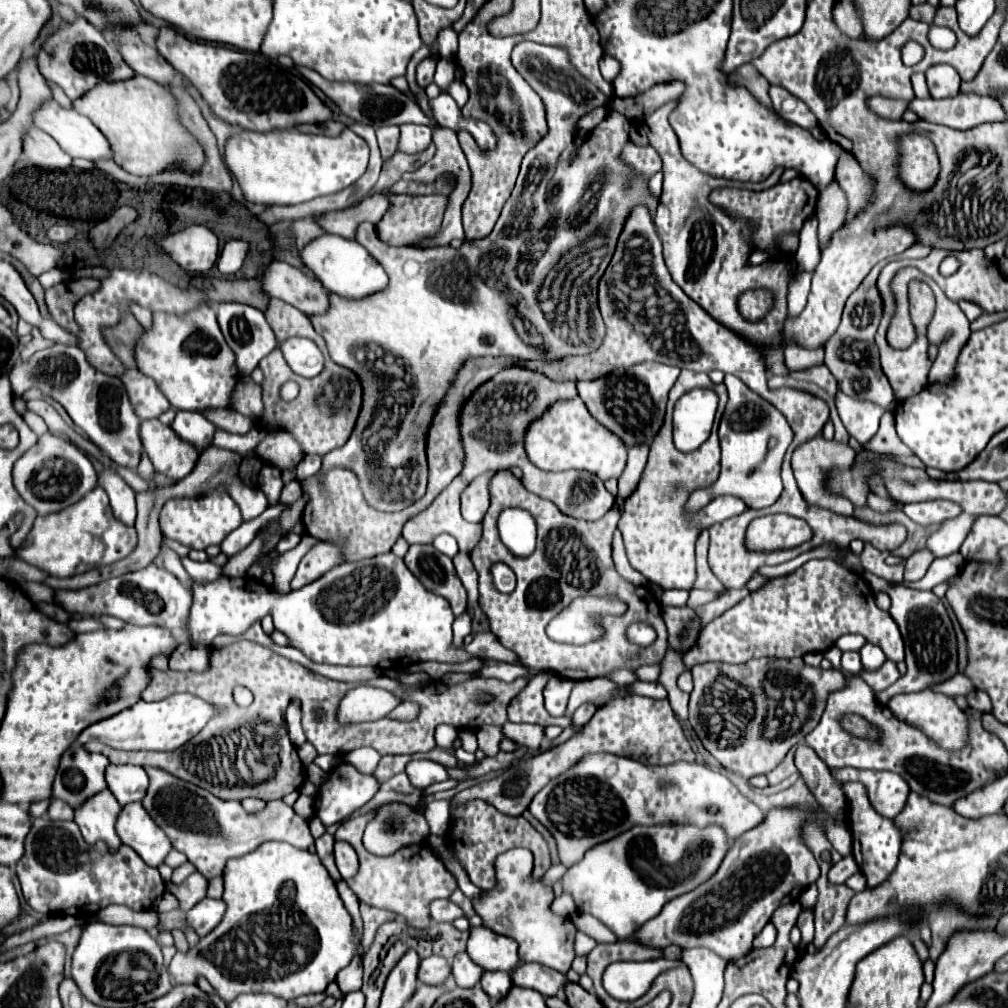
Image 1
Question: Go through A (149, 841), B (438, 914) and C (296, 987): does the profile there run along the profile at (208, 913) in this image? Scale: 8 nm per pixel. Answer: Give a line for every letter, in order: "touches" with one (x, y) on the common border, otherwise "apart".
A: apart
B: apart
C: touches (221, 918)

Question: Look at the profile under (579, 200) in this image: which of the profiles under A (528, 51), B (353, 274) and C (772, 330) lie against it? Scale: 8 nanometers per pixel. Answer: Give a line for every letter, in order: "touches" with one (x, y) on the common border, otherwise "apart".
A: touches (561, 135)
B: touches (379, 265)
C: touches (656, 208)

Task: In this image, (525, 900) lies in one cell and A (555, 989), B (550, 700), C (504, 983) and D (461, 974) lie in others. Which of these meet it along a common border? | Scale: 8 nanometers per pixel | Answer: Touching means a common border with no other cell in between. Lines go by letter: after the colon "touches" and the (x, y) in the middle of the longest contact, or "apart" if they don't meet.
A: touches (544, 965)
B: apart
C: apart
D: apart

